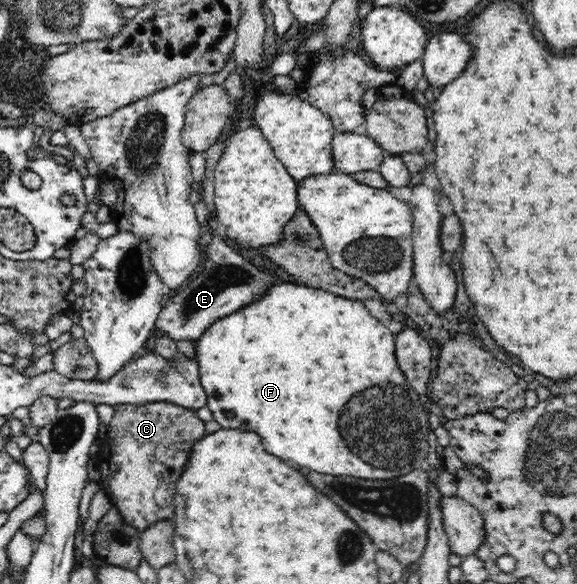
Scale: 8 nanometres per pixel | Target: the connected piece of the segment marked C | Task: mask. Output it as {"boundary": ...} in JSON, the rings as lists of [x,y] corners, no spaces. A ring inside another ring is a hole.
{"boundary":[[[157,401],[142,405],[114,406],[114,416],[105,434],[99,438],[101,448],[96,462],[103,473],[105,491],[111,496],[112,503],[128,524],[133,524],[142,532],[155,522],[173,516],[175,482],[179,482],[191,446],[206,435],[204,421],[195,414],[195,411],[173,402]]]}

